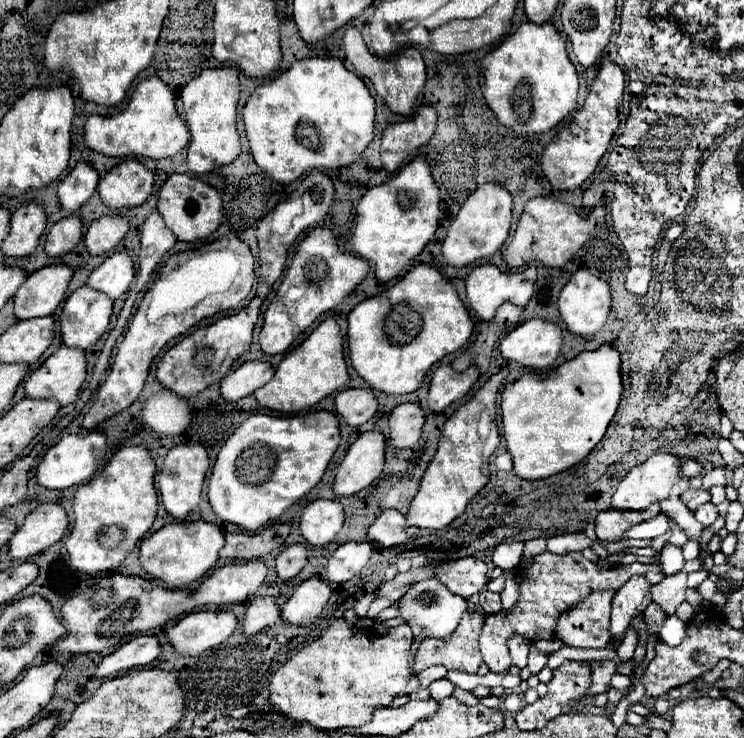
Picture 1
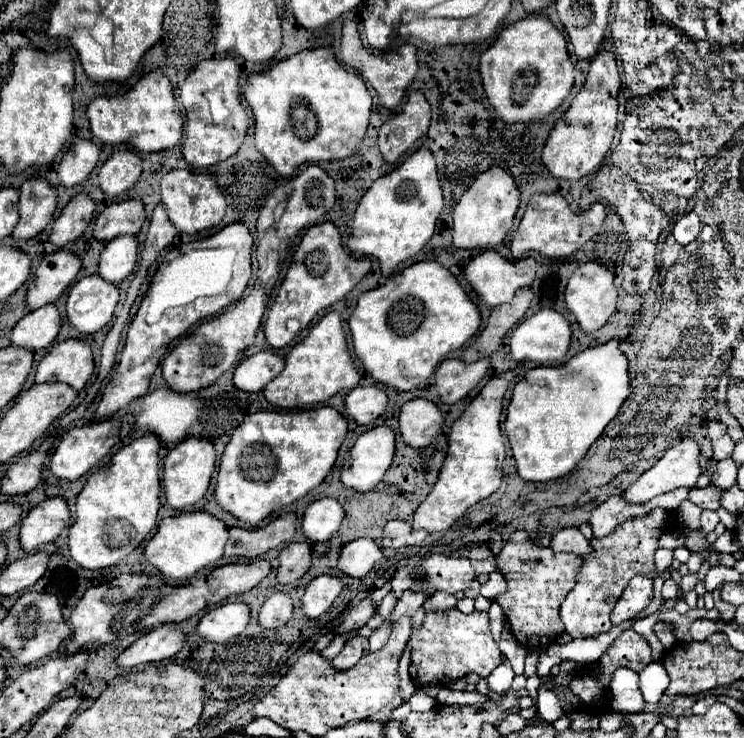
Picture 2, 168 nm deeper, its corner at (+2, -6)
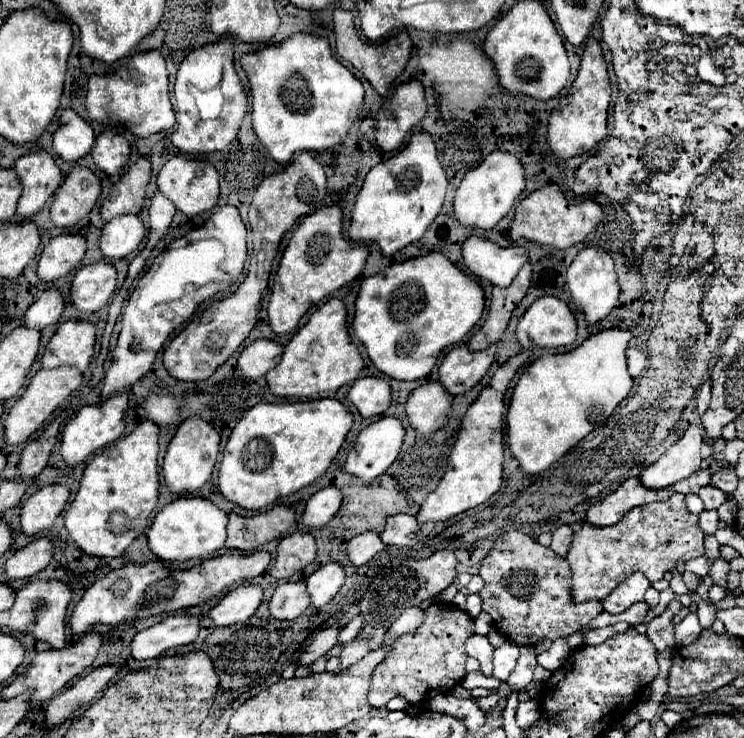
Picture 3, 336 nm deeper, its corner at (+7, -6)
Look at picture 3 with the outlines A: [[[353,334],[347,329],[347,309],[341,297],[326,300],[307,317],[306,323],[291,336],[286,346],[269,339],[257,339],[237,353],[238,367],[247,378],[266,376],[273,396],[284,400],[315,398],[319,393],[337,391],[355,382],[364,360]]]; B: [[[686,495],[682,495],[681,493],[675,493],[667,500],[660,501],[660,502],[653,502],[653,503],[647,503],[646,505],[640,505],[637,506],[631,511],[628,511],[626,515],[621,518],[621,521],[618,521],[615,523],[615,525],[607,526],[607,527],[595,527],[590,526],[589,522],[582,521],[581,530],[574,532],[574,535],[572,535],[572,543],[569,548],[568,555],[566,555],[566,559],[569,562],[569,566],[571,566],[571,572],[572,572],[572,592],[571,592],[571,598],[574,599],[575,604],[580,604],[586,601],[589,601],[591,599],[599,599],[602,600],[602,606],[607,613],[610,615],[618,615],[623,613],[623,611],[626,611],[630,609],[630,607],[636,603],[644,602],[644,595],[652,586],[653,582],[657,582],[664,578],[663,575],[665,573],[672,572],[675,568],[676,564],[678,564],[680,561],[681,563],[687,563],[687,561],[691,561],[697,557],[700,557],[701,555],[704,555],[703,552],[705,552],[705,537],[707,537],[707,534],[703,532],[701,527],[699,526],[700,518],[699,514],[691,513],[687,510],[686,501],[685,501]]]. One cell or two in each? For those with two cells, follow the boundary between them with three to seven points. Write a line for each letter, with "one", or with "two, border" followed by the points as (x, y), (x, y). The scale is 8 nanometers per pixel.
A: two, border (284, 346), (280, 359), (266, 375)
B: two, border (651, 584), (641, 572), (635, 571), (601, 599)

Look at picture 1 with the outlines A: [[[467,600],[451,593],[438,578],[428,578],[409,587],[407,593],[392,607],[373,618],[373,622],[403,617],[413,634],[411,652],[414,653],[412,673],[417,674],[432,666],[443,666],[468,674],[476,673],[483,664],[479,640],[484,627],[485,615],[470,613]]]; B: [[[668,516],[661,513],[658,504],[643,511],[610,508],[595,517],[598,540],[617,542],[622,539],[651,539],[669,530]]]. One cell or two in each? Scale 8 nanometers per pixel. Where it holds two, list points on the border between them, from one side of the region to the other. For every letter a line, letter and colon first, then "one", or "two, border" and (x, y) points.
A: two, border (467, 609), (450, 634), (443, 637), (425, 636), (418, 643), (414, 653)
B: two, border (660, 513), (655, 517), (632, 524), (621, 535), (622, 538)

